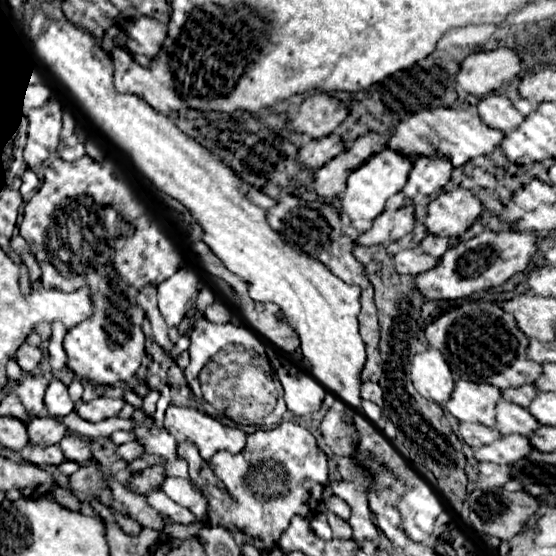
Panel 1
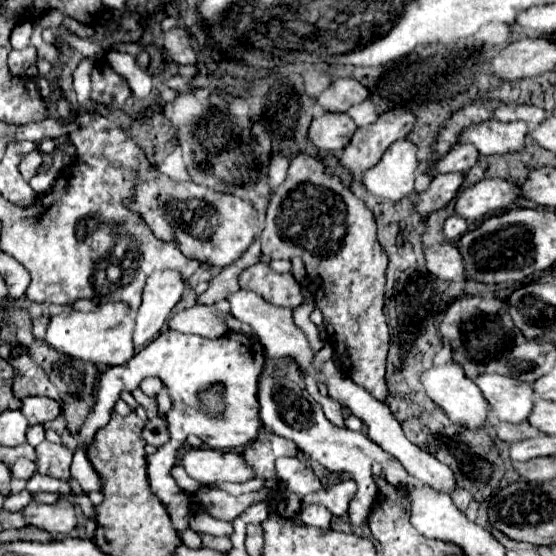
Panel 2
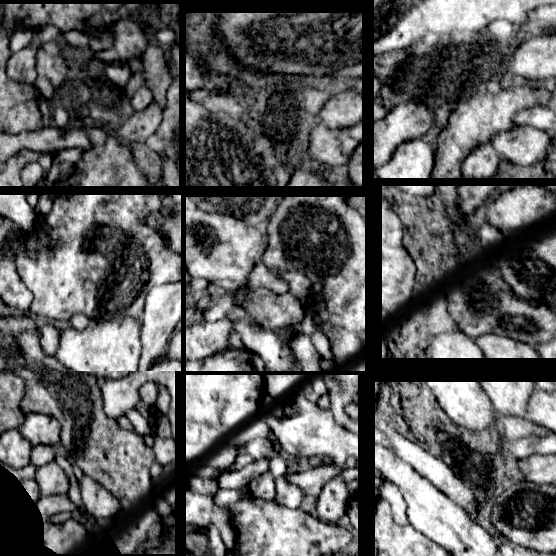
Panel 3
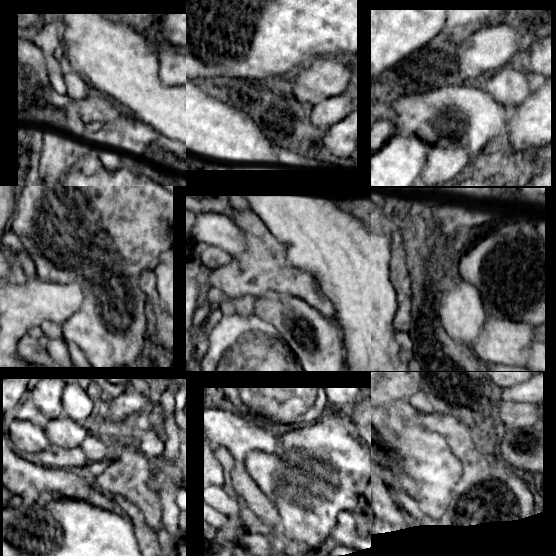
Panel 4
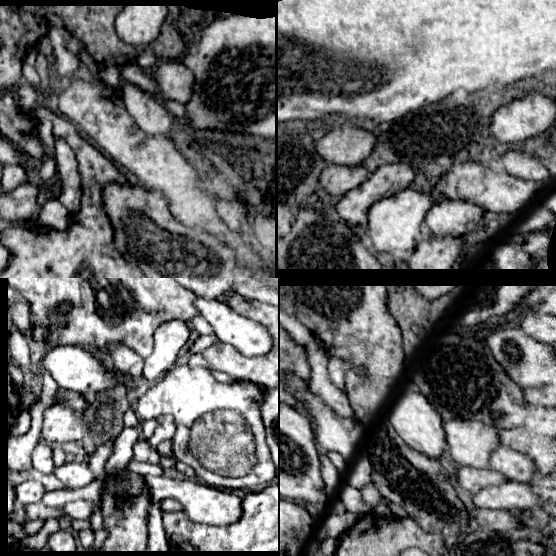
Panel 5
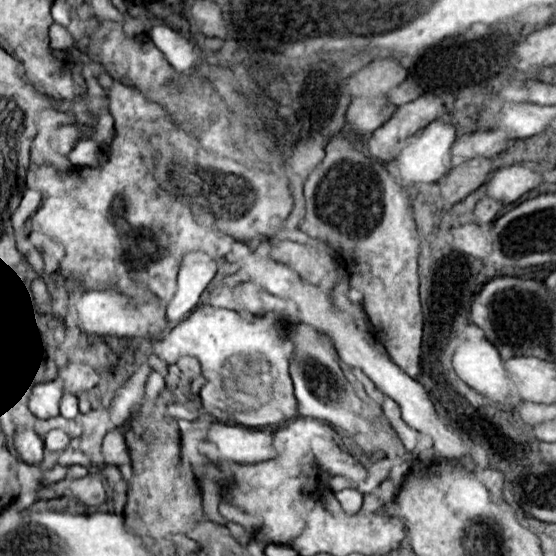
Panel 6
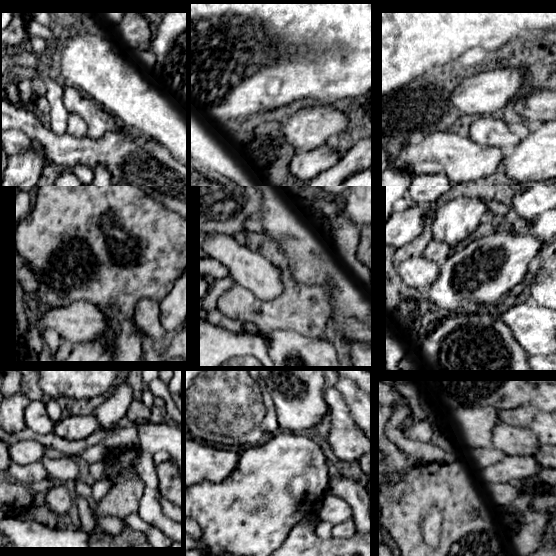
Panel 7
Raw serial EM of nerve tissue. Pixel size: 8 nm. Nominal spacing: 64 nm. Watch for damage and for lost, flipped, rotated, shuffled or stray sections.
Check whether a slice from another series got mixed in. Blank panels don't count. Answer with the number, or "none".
none

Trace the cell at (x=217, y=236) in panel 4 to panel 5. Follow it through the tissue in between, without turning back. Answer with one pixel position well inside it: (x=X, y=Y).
(x=253, y=339)

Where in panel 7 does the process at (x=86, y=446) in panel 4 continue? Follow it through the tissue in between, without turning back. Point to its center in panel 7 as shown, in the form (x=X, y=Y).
(x=58, y=468)

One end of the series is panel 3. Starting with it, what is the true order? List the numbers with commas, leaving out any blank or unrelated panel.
3, 2, 6, 5, 7, 1, 4

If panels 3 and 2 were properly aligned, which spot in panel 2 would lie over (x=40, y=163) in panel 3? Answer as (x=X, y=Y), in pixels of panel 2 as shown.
(x=42, y=153)

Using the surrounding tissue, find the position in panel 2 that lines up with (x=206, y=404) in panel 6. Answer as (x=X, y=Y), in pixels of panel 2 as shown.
(x=172, y=428)

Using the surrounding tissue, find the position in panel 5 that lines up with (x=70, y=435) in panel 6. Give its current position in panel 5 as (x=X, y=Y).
(x=43, y=489)

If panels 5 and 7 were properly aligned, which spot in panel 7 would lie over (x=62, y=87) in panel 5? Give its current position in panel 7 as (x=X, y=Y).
(x=71, y=53)

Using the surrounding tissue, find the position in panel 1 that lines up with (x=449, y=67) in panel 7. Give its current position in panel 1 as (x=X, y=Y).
(x=459, y=44)

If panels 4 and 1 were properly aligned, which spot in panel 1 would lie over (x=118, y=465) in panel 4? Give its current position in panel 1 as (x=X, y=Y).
(x=93, y=466)

